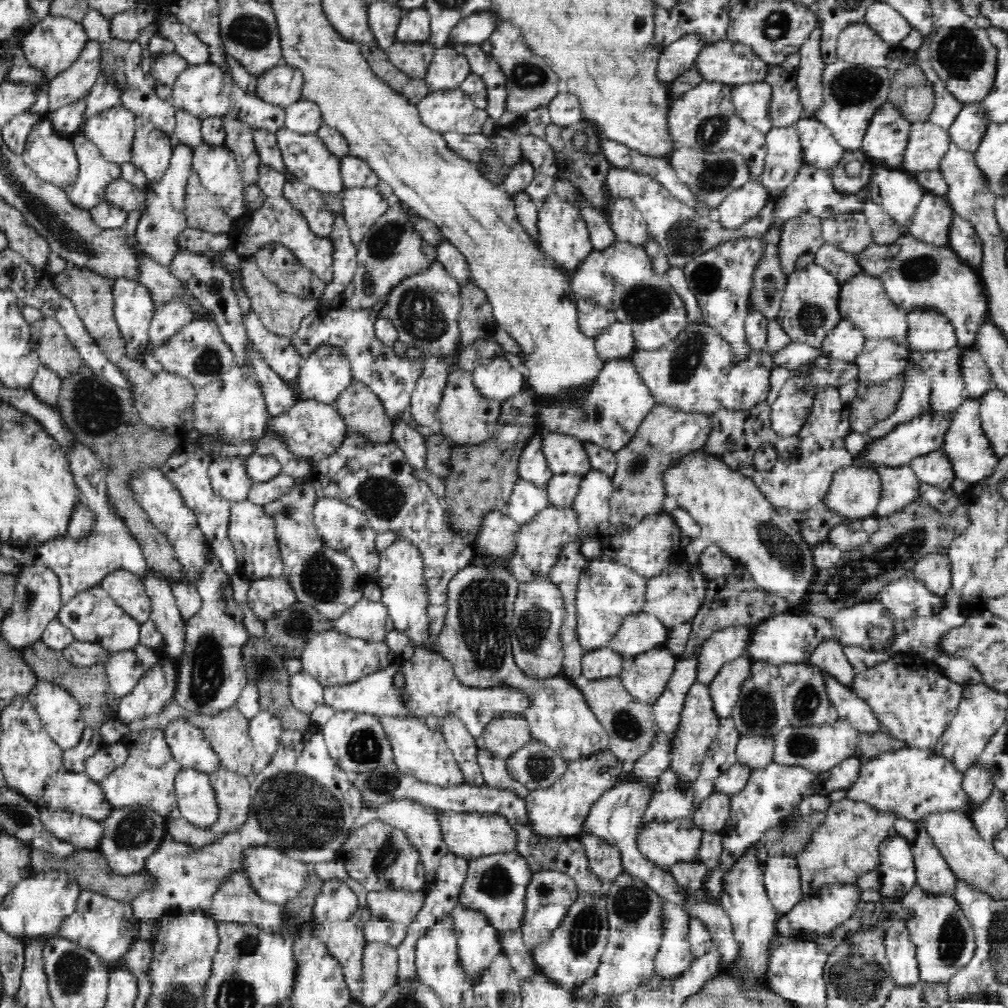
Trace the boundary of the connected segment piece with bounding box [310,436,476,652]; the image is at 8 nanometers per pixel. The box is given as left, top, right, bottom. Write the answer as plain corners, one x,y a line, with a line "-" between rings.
362,436
347,437
332,456
312,464
310,479
319,498
338,499
366,515
378,533
392,530
410,541
422,559
422,585
426,601
426,634
420,646
438,652
439,634
444,624
444,600
447,584
476,555
473,545
454,537
442,517
442,506
428,485
411,476
412,468
404,451
394,440
386,444
367,442

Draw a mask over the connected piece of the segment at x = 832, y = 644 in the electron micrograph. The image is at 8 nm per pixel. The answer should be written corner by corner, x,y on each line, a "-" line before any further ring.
834,638
820,640
814,652
808,656
806,665
817,666
831,672
842,684
851,686
855,670
843,651
843,646

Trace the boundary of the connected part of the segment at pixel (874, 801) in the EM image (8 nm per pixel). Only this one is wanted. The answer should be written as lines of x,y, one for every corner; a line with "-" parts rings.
902,747
896,748
892,750
884,750
884,752
878,752
878,754
874,754
874,756
870,756
867,761
864,762
862,766
862,770
860,772
860,778
858,778
858,782
854,784
854,786
850,787
850,790
846,792
846,799
849,802
854,802
855,804
868,804
869,808
872,808
877,814
892,814
895,817
901,817
910,821
921,821
921,819
928,815
928,812
945,812
945,811
964,811
970,813
967,809
967,798
964,795
961,783
963,780
963,774
958,772
954,767
952,762
946,760
942,756
938,756
933,749
920,749
920,748
910,748
910,747

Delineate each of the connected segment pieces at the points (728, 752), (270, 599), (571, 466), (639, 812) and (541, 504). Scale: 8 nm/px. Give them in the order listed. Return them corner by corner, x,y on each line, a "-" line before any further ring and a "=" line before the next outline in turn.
731,716
719,719
718,734
705,754
700,777
692,788
696,806
711,796
716,778
738,763
737,744
740,737
=
283,577
249,580
248,598
252,610
264,620
292,606
297,600
295,592
=
546,434
543,451
554,475
570,473
584,478
593,469
583,443
576,438
=
618,783
615,788
608,790
593,806
590,808
588,815
581,824
581,834
578,836
580,842
586,846
588,838
600,840
603,844
614,846
619,853
622,861
622,875
628,875
644,887
650,888
659,897
668,898
668,901
682,904
683,898
676,887
676,883
672,881
672,876
666,873
661,866
648,860
639,852
636,845
637,827
649,806
651,792
647,790
645,784
636,783
=
518,477
506,502
504,512
519,527
529,523
534,515
549,505
545,487

